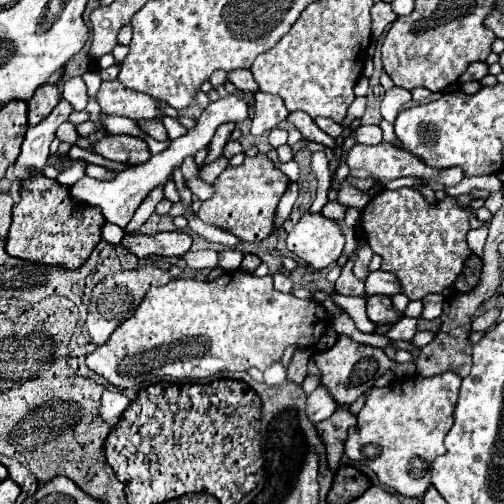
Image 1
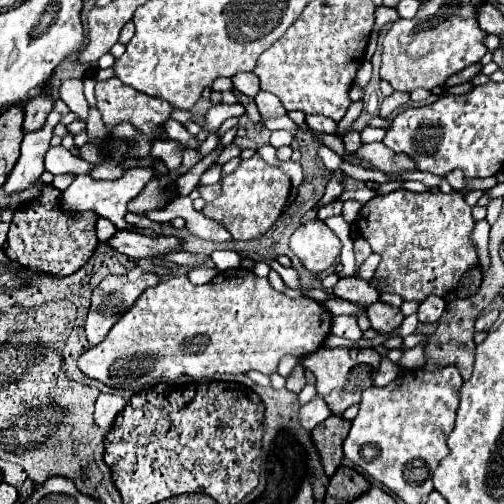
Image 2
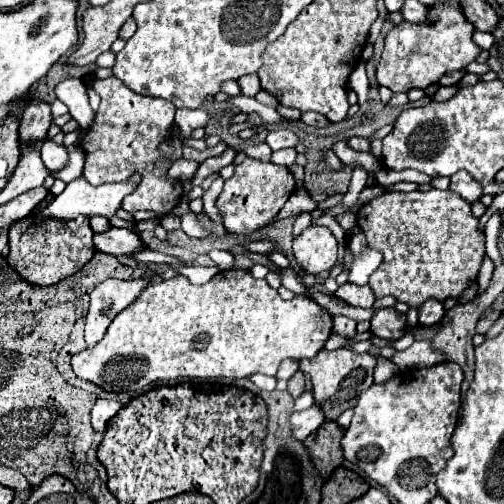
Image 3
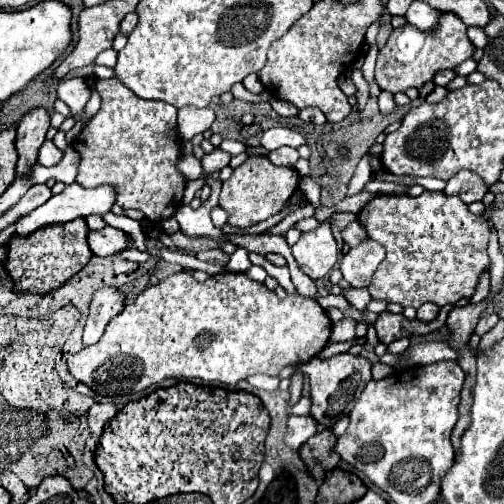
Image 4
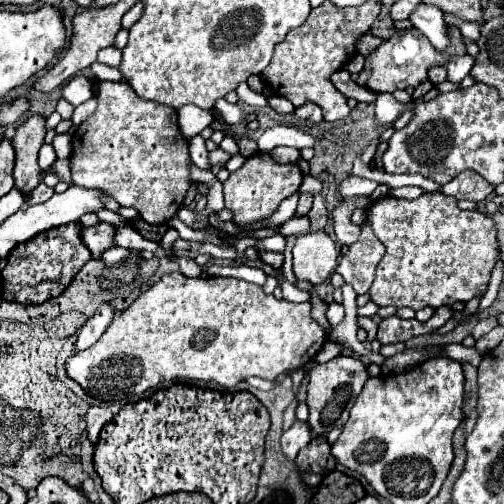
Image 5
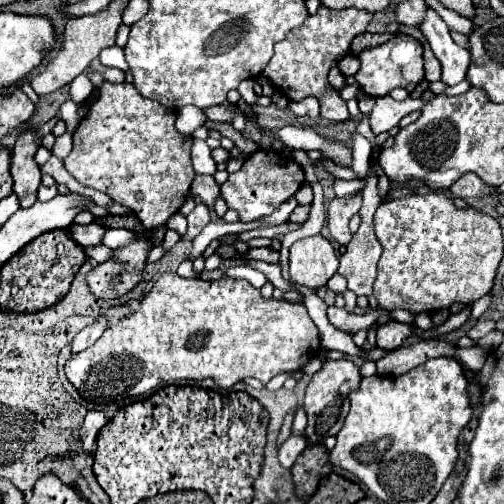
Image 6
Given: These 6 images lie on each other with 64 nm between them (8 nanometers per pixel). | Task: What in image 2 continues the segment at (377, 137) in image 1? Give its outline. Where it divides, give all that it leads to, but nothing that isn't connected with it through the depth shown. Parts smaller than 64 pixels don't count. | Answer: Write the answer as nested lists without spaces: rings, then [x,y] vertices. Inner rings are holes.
[[[366,126],[362,132],[360,132],[360,138],[362,142],[380,142],[384,138],[386,130],[384,128],[372,128],[372,126]]]

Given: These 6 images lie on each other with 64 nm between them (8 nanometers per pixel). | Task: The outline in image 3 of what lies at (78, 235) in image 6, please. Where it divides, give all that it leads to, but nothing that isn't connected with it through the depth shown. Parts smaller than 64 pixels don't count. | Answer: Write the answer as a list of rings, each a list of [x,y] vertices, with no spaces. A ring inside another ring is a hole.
[[[112,228],[106,234],[96,234],[94,246],[96,246],[96,250],[114,254],[114,256],[120,256],[120,254],[132,256],[142,250],[148,250],[148,246],[142,242],[142,238],[134,230],[128,230],[128,228]]]

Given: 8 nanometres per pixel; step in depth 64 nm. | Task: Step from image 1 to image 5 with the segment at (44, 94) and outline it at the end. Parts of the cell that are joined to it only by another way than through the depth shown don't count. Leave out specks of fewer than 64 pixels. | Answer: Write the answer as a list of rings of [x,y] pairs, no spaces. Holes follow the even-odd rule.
[[[30,114],[24,124],[16,128],[12,138],[12,146],[16,150],[16,166],[14,180],[16,186],[28,194],[40,182],[40,166],[38,166],[38,150],[44,144],[46,136],[46,118],[42,114]]]

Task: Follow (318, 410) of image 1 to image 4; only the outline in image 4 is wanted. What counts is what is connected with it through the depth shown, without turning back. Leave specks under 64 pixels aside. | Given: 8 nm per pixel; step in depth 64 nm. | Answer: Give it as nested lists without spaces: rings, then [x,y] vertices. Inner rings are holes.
[[[290,414],[288,420],[288,430],[286,430],[286,444],[294,450],[298,450],[310,436],[314,436],[318,432],[318,424],[316,420],[312,420],[312,414],[308,416],[296,416]]]

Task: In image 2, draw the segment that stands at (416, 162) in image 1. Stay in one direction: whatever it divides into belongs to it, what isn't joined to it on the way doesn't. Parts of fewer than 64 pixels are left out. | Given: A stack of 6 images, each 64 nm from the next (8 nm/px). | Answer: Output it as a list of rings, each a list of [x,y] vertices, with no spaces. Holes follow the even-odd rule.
[[[382,142],[362,144],[354,152],[354,156],[358,160],[368,162],[374,170],[378,170],[378,172],[382,172],[386,176],[400,176],[404,172],[416,170],[416,164],[412,164],[412,160],[408,160],[408,156],[396,156],[396,152],[392,152]],[[456,170],[456,172],[450,172],[448,176],[444,176],[446,178],[446,182],[450,184],[450,186],[454,190],[458,190],[458,192],[464,192],[466,190],[466,182],[464,182],[464,174],[460,172],[460,170]]]

